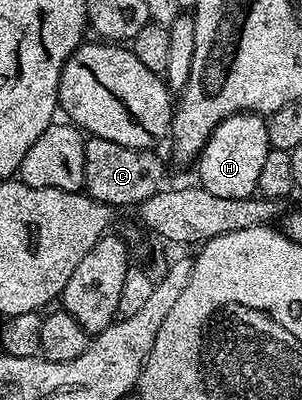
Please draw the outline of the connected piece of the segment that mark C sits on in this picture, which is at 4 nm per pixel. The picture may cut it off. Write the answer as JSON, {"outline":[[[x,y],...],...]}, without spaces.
{"outline":[[[96,139],[86,140],[87,149],[85,155],[85,167],[87,182],[86,194],[92,199],[110,205],[112,208],[131,207],[146,201],[156,195],[164,186],[163,163],[151,149],[138,151],[125,145],[117,145],[113,141]]]}

